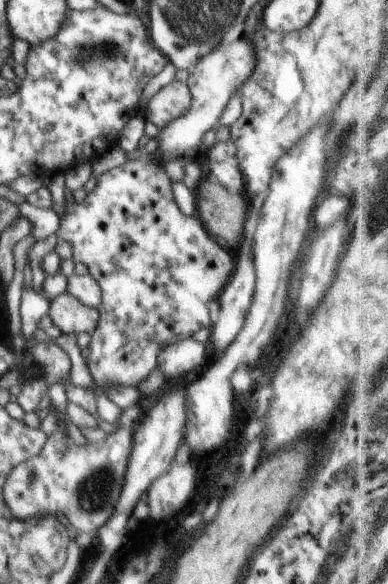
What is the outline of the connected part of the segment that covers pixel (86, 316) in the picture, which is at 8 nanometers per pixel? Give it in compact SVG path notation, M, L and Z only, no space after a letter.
M68 292L60 294L49 302L48 315L52 324L64 334L91 333L98 324L97 309L86 306Z

